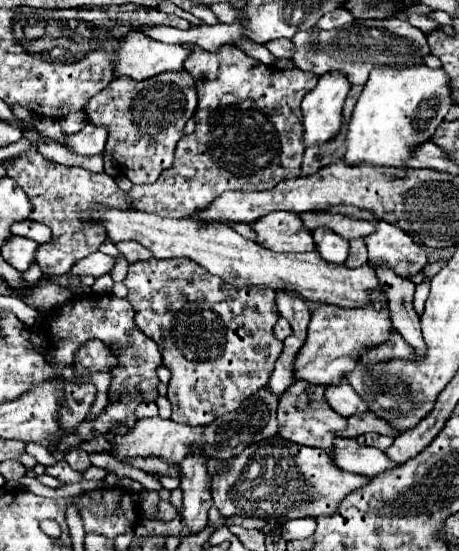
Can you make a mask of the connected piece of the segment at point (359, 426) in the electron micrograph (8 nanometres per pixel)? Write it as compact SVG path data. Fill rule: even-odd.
M368 412L364 414L356 414L348 418L348 426L344 428L344 438L356 438L360 434L368 434L368 432L376 432L376 434L386 434L386 436L396 436L396 432L388 426L386 420L380 420Z

